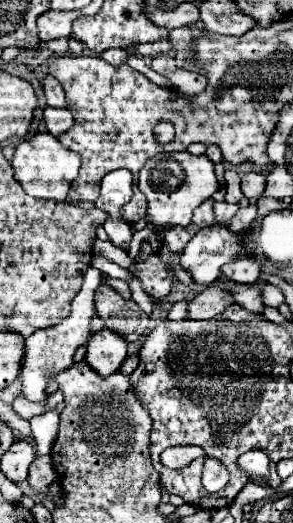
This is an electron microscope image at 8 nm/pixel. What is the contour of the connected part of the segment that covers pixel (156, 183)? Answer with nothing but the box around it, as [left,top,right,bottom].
[138,152,218,254]

